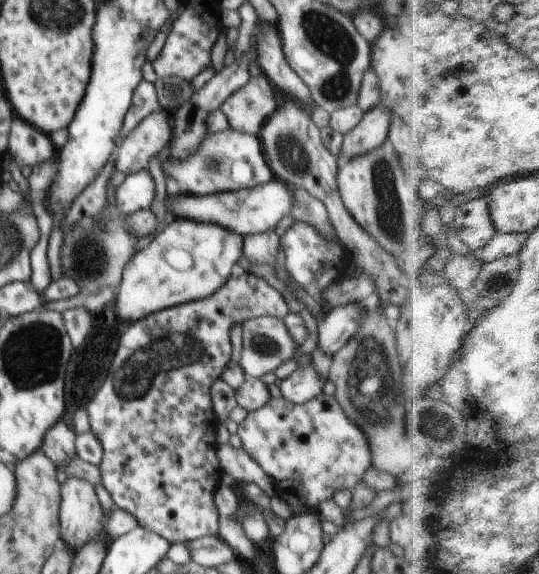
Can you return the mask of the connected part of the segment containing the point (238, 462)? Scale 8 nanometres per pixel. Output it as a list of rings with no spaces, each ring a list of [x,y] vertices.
[[[230,443],[219,444],[217,456],[224,473],[229,473],[237,483],[256,483],[268,497],[278,495],[273,479],[243,447],[235,448]]]

